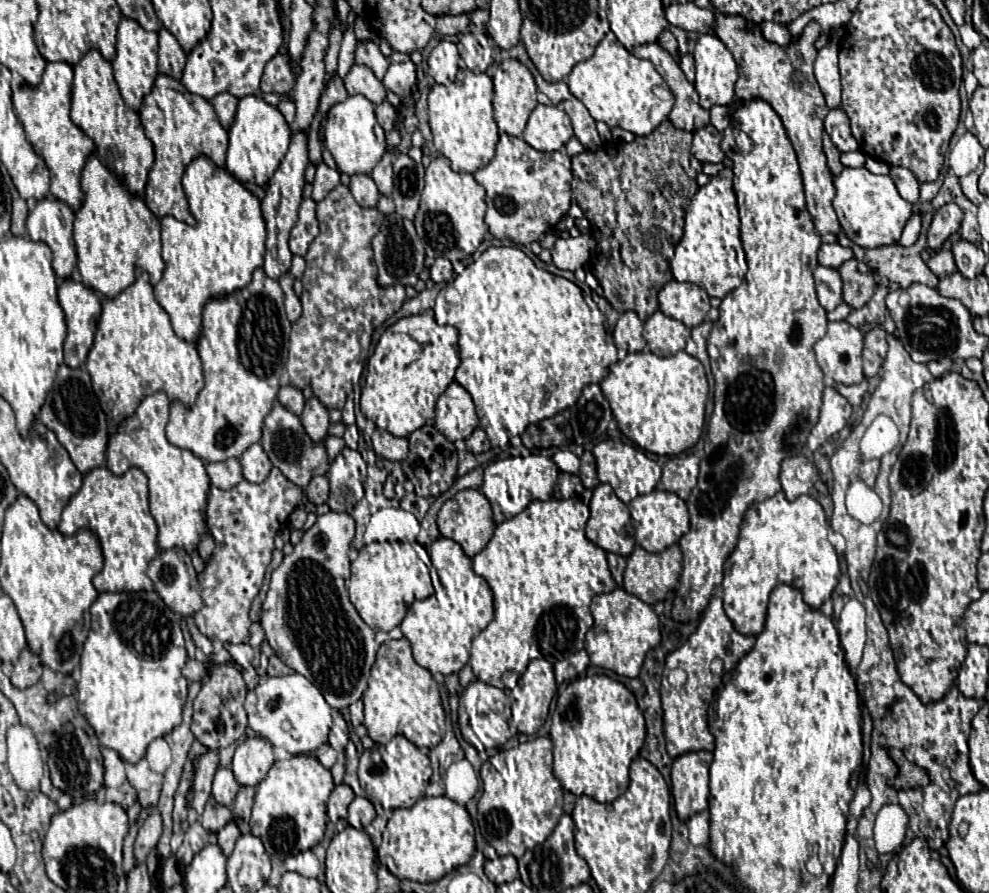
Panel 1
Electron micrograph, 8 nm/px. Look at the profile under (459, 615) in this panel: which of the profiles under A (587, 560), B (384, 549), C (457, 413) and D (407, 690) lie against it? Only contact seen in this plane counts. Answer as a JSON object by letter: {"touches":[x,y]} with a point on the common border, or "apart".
{"A":{"touches":[492,604]},"B":{"touches":[410,605]},"C":"apart","D":{"touches":[415,659]}}

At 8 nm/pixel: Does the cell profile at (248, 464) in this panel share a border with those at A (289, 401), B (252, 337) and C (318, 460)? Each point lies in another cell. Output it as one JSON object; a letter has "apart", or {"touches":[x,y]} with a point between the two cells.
{"A":"apart","B":{"touches":[247,448]},"C":{"touches":[266,454]}}

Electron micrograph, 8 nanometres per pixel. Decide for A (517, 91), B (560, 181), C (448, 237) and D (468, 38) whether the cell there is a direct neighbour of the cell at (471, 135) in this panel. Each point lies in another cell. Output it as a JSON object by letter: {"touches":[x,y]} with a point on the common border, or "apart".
{"A":{"touches":[492,104]},"B":{"touches":[492,157]},"C":{"touches":[451,166]},"D":{"touches":[472,71]}}

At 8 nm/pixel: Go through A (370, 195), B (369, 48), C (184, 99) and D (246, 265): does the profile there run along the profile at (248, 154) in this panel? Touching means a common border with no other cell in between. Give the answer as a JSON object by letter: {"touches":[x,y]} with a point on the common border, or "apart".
{"A":"apart","B":"apart","C":{"touches":[226,149]},"D":{"touches":[233,175]}}

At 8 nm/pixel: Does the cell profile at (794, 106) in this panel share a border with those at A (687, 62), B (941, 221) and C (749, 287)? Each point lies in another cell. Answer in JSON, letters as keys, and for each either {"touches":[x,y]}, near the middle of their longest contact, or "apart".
{"A":"apart","B":"apart","C":{"touches":[795,155]}}

